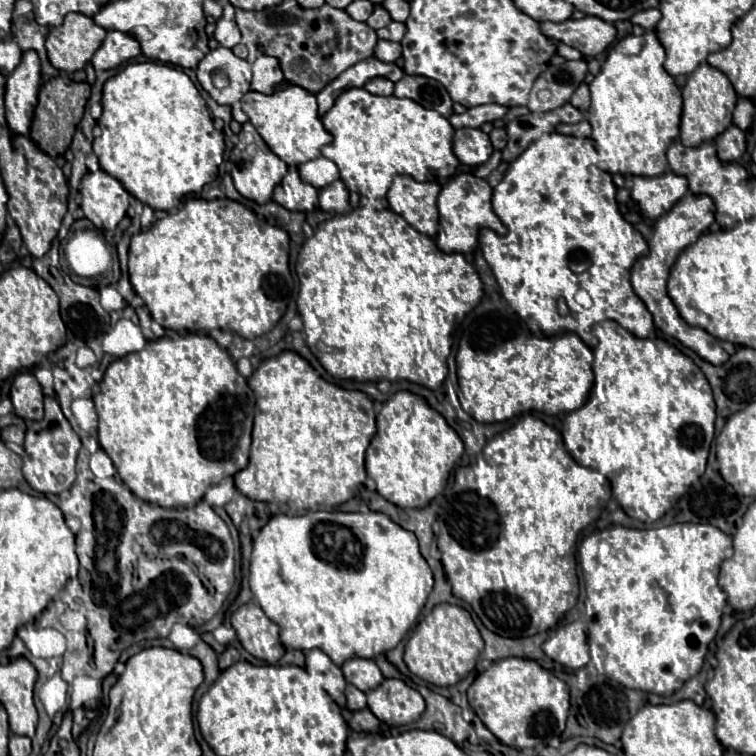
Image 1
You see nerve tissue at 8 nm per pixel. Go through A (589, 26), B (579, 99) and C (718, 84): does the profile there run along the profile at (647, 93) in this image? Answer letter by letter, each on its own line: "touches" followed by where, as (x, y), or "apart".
A: touches (609, 47)
B: touches (589, 99)
C: touches (681, 113)

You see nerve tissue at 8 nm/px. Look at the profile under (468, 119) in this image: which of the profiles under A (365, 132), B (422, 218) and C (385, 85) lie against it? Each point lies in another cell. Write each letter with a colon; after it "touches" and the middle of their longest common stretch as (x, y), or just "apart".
A: touches (450, 122)
B: apart
C: apart

